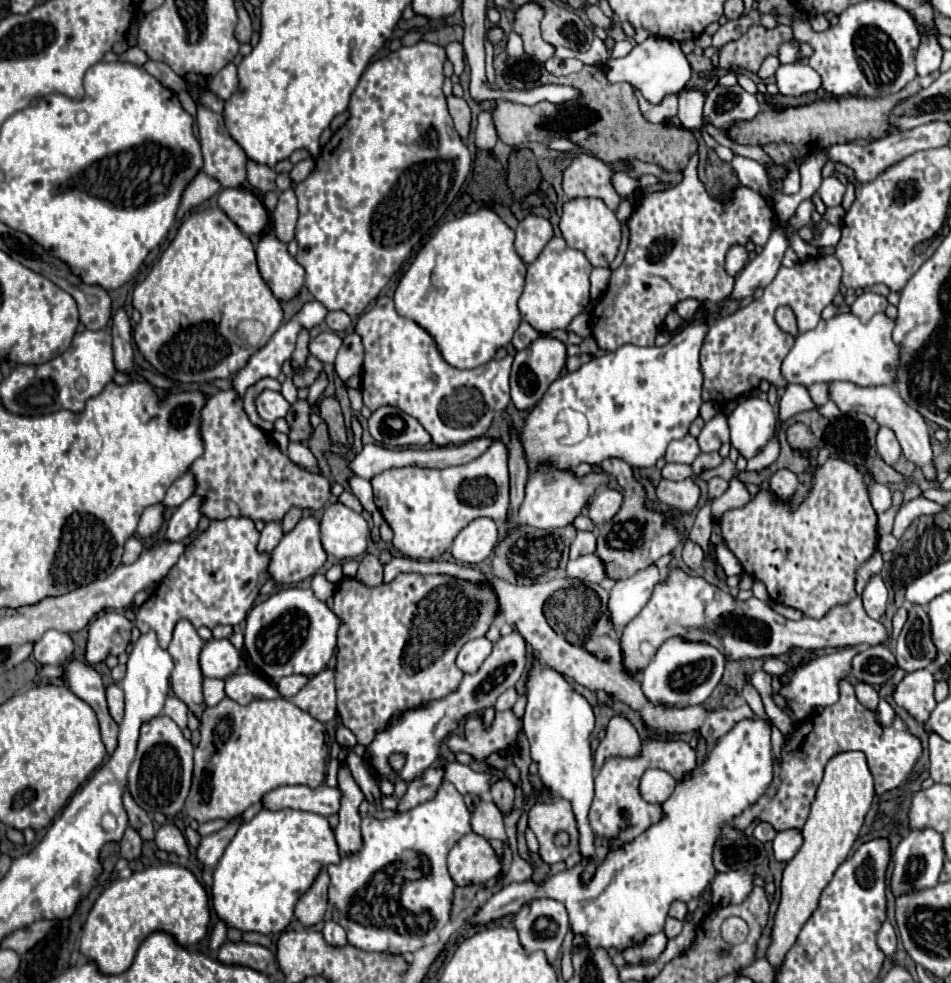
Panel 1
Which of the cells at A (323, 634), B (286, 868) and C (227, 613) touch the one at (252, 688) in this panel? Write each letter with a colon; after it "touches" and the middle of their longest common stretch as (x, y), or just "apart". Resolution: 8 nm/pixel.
A: touches (265, 677)
B: apart
C: apart

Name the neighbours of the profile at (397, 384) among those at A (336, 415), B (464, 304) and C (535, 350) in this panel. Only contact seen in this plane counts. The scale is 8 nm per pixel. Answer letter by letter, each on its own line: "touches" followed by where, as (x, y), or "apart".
A: apart
B: touches (434, 340)
C: touches (509, 377)

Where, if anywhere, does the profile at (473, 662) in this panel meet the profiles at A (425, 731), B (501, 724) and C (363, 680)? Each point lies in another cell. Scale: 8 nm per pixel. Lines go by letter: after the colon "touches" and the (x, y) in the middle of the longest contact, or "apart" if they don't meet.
A: touches (482, 663)
B: apart
C: touches (460, 650)

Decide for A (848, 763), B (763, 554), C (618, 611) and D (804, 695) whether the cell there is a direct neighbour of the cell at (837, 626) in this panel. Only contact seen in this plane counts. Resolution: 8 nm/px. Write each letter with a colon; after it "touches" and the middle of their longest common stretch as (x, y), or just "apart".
A: apart
B: touches (830, 610)
C: touches (643, 607)
D: touches (846, 646)

